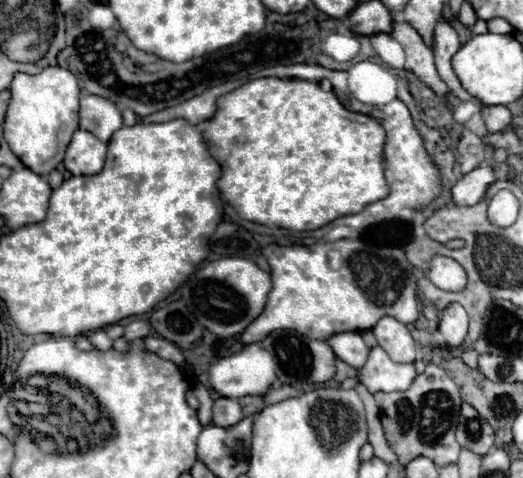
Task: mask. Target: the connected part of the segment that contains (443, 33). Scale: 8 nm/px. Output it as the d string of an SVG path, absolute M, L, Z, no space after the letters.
M444 18L438 20L436 28L434 28L434 62L438 68L440 78L450 86L450 90L460 98L460 100L472 100L476 104L480 104L476 98L472 98L458 82L450 60L456 54L456 50L460 48L460 40L458 40L458 32L454 30L452 24L448 24Z

